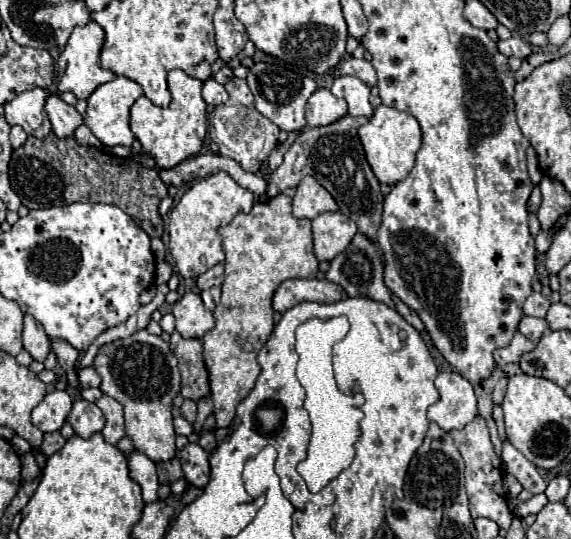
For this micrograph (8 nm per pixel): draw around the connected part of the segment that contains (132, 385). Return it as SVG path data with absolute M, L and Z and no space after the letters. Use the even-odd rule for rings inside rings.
M138 330L128 338L104 344L94 358L94 368L102 378L100 390L124 406L126 436L136 450L146 454L152 462L172 460L176 454L172 398L180 392L180 372L168 344L160 336Z

